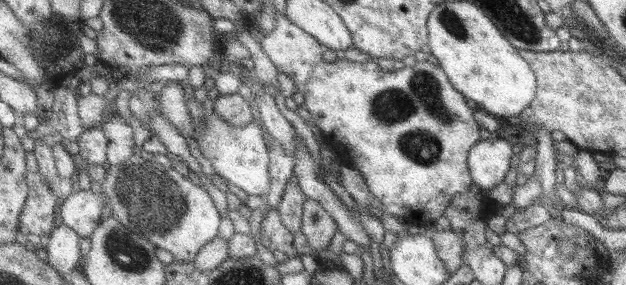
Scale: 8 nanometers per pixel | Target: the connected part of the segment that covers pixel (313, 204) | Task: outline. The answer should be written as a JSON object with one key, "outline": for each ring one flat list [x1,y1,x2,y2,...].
{"outline":[[308,199,303,217,303,233,313,247,313,253,316,255,318,250,330,249,334,234,340,230,334,216,320,202]]}

